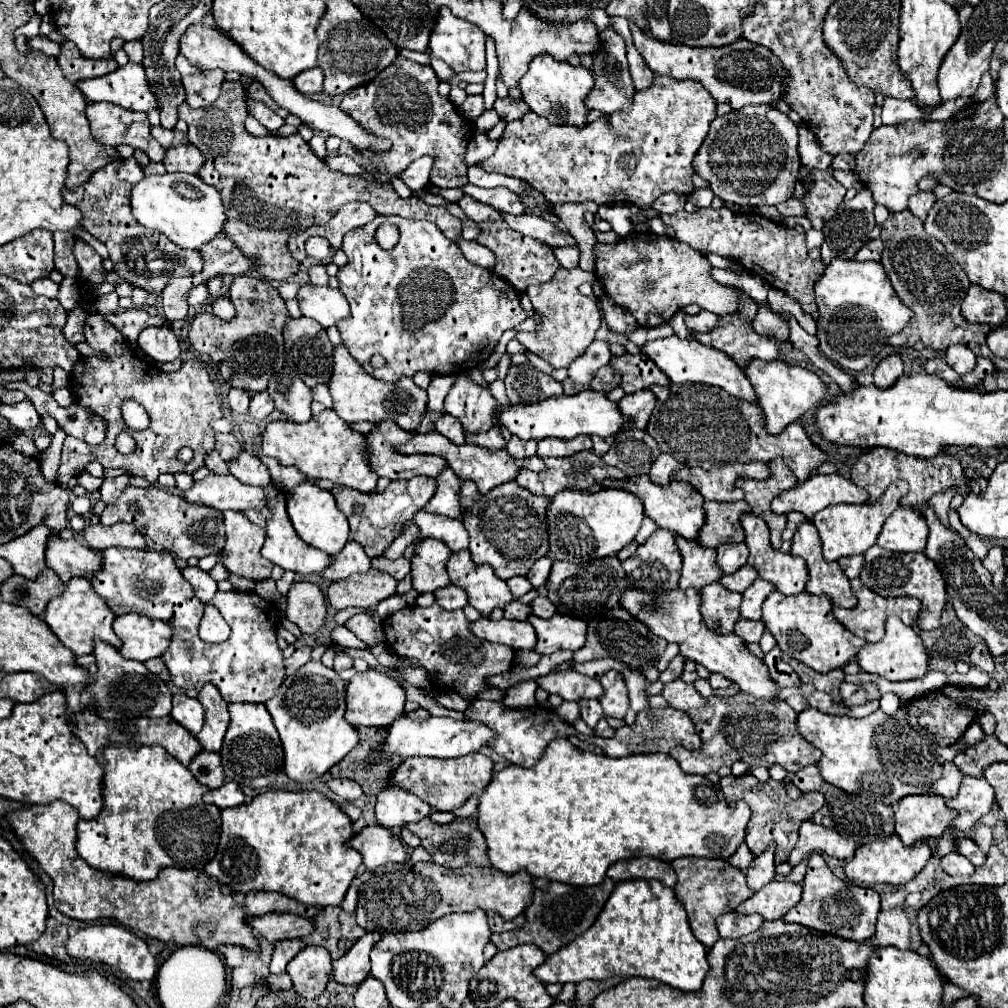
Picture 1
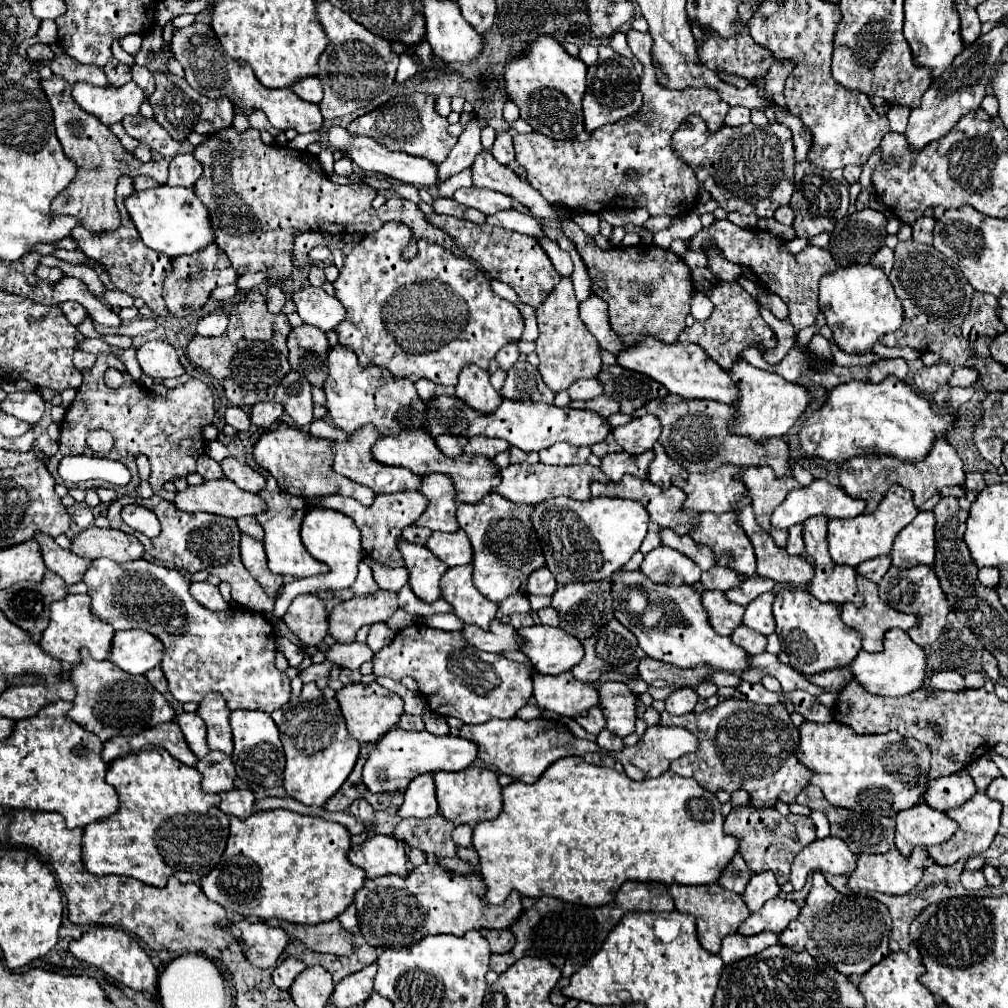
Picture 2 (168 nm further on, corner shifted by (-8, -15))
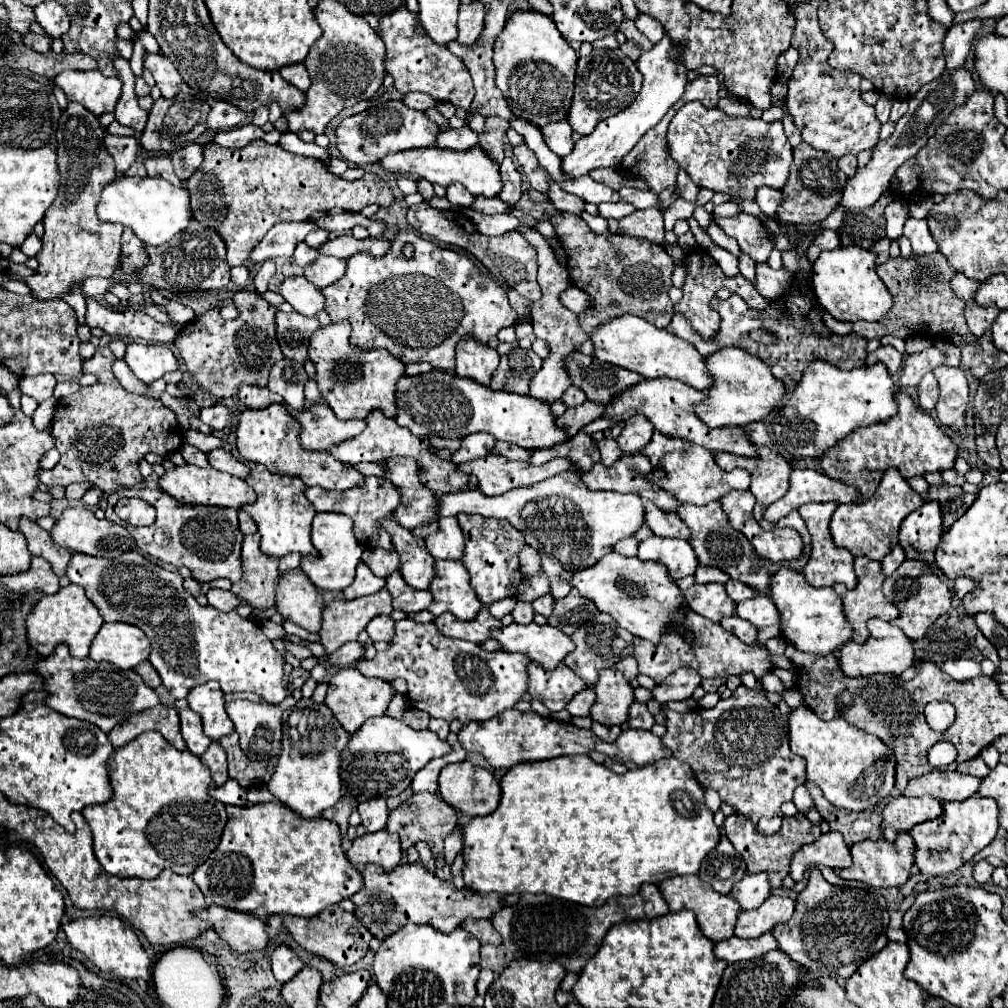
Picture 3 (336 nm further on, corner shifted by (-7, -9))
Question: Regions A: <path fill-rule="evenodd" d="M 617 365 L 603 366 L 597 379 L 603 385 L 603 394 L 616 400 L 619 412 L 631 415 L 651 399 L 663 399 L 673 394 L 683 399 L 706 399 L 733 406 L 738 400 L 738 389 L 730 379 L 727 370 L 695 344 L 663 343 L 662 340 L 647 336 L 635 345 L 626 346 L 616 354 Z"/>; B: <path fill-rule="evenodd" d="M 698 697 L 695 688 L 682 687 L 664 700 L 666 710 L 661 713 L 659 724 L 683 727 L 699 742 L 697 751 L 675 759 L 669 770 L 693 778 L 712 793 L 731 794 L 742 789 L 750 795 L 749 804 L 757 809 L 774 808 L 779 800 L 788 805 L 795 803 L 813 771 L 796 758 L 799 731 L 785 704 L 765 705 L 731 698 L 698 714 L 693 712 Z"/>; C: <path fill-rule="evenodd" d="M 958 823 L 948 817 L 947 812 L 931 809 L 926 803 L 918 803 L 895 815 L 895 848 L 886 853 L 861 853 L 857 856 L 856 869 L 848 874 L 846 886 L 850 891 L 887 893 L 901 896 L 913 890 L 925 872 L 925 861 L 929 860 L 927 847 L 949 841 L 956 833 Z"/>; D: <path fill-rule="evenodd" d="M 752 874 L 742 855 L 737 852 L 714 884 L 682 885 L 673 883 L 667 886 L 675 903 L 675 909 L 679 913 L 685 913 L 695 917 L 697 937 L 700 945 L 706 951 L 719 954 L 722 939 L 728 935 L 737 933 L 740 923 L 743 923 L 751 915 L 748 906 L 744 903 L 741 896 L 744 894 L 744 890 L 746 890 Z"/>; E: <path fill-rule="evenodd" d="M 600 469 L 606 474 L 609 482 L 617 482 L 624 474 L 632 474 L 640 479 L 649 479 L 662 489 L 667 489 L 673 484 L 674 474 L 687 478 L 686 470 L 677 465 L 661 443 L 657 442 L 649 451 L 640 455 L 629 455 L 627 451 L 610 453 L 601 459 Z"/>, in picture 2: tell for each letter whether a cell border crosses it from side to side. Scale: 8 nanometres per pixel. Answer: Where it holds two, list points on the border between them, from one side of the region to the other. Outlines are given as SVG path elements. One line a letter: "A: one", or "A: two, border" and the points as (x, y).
A: two, border (617, 365), (657, 380), (669, 393)
B: two, border (665, 711), (667, 710), (671, 714), (676, 715), (692, 712)
C: two, border (895, 847), (901, 854), (905, 855), (908, 855), (917, 845), (926, 847)
D: two, border (716, 883), (728, 890), (733, 890), (740, 896)
E: two, border (651, 449), (653, 459), (646, 471), (647, 478)

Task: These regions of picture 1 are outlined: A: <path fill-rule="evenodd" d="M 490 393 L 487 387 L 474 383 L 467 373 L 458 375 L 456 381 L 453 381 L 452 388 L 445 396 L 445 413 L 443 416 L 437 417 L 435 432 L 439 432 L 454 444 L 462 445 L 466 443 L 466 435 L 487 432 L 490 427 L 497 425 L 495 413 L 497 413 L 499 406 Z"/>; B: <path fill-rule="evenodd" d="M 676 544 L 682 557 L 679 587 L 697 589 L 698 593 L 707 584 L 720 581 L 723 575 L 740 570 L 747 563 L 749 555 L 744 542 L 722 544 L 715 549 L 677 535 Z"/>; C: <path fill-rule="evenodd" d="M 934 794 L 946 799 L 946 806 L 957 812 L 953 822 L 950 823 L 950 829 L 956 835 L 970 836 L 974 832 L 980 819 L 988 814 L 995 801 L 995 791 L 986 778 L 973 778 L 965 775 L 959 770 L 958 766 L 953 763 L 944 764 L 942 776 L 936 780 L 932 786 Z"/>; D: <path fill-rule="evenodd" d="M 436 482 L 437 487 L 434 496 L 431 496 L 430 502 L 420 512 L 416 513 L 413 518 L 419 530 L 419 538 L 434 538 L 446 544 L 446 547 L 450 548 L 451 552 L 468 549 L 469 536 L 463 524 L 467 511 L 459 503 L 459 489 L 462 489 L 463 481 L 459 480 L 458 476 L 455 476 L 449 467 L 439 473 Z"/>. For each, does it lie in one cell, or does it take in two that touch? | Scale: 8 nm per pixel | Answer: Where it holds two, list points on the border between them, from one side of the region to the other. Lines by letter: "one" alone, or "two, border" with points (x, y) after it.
A: two, border (445, 413), (450, 413), (461, 423), (465, 435)
B: two, border (716, 549), (716, 563), (724, 574)
C: two, border (964, 774), (960, 780), (957, 792), (952, 797), (946, 799)
D: two, border (422, 509), (433, 514), (446, 515), (462, 521)

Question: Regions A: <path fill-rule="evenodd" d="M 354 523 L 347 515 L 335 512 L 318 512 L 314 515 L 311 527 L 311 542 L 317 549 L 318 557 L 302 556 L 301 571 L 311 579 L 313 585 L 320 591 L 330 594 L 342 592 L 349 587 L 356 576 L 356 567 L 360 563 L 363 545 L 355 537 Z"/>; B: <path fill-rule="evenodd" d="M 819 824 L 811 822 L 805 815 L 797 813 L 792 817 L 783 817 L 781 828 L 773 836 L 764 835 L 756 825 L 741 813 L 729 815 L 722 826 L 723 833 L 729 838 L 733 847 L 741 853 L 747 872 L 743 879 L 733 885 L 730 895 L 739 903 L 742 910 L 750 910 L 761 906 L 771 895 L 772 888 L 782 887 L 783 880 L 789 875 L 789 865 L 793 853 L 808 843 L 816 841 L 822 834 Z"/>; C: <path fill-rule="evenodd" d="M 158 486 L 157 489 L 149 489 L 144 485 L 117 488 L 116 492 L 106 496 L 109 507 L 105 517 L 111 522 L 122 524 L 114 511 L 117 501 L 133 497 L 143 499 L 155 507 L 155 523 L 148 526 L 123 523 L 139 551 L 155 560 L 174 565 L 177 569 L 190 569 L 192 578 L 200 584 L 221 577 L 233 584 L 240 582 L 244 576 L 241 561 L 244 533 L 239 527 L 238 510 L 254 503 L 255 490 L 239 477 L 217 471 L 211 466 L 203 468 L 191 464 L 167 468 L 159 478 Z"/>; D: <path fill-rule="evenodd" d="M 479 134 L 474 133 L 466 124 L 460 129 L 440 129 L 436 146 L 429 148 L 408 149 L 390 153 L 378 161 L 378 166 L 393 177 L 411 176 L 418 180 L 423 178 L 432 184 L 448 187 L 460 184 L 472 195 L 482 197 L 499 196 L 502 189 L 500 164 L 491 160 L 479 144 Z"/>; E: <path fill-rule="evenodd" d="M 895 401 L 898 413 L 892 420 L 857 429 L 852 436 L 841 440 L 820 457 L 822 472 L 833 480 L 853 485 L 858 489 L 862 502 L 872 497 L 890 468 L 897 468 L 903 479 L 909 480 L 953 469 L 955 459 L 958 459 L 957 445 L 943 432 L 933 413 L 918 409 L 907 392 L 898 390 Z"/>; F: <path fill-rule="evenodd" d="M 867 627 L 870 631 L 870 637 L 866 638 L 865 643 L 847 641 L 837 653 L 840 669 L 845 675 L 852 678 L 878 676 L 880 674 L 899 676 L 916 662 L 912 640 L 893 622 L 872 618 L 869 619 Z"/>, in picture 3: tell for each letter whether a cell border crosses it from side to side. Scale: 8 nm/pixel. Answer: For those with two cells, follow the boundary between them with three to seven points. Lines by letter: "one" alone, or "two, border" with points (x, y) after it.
A: one
B: two, border (748, 874), (764, 871), (772, 887)
C: two, border (158, 488), (160, 487), (182, 504), (216, 505), (232, 507), (237, 510)
D: two, border (435, 146), (457, 151), (464, 151), (475, 145), (479, 146)
E: one
F: one

